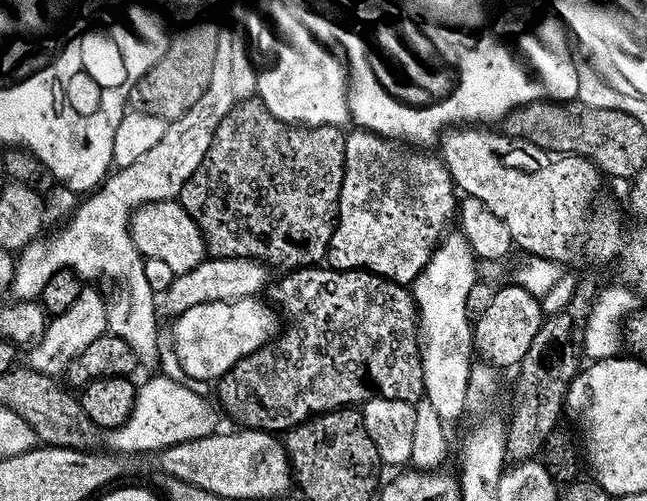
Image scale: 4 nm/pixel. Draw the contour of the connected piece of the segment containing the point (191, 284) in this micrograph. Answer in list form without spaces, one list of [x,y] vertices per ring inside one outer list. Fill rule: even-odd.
[[[218,256],[215,258],[206,258],[193,271],[181,273],[174,281],[166,296],[168,300],[163,301],[162,310],[174,316],[188,311],[190,308],[195,309],[204,305],[212,305],[214,302],[231,302],[231,300],[246,300],[249,298],[259,297],[260,291],[268,284],[269,269],[261,261],[251,260],[250,258],[230,258],[229,256]]]

